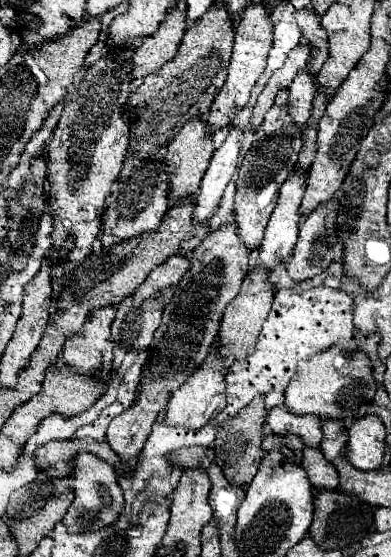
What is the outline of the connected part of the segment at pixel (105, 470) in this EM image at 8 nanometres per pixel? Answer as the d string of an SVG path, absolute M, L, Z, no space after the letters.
M83 452L75 456L75 472L71 476L75 478L75 484L73 484L75 500L63 518L63 524L67 526L67 530L71 534L85 534L85 532L97 532L101 528L113 526L125 508L123 488L117 482L115 468L103 462L101 458Z

